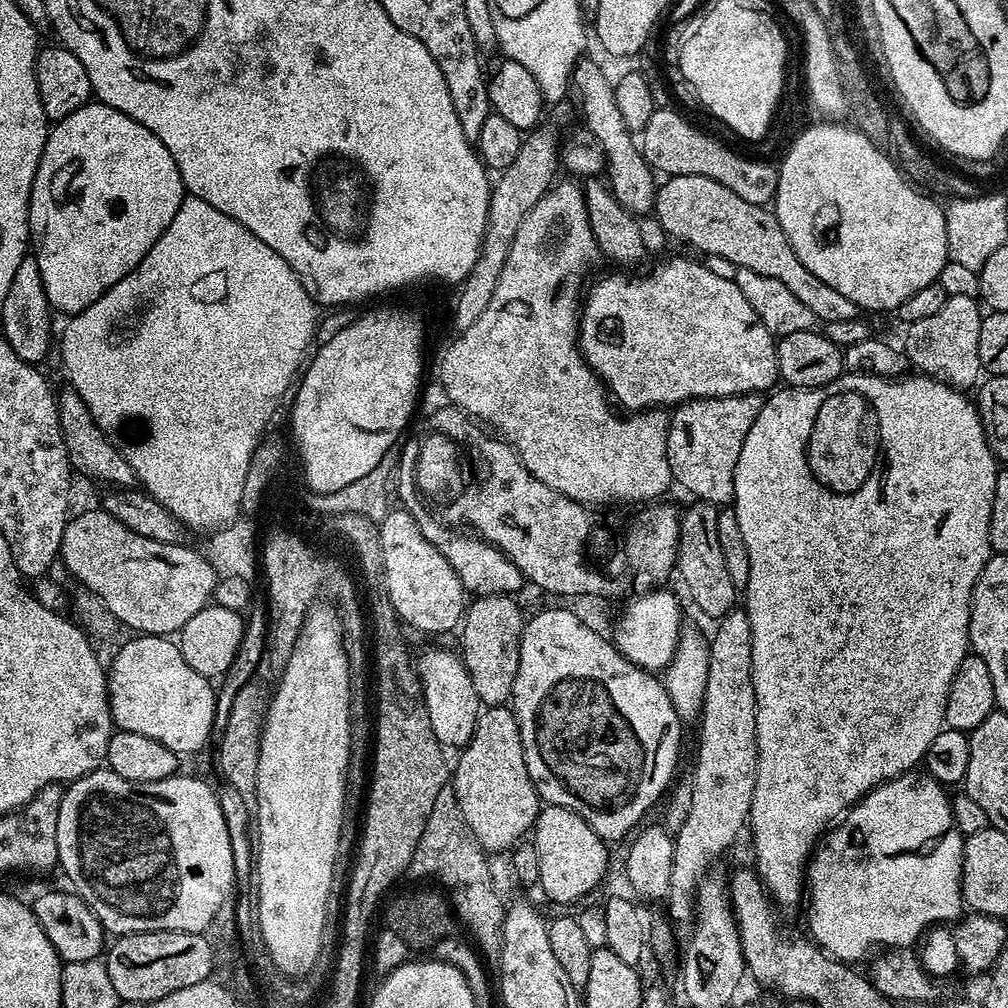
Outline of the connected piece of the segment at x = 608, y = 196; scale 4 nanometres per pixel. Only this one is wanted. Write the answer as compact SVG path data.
M596 178L585 179L582 184L582 191L592 233L596 238L596 247L603 255L605 252L616 263L613 265L636 264L639 260L646 259L651 252L663 250L666 233L660 227L660 223L656 221L655 215L636 216L630 210L626 210L612 196L612 189L608 187L607 183Z

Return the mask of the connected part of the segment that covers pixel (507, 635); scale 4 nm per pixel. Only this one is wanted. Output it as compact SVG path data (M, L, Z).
M511 595L477 596L467 605L462 617L459 651L464 669L470 674L470 682L474 682L474 694L478 694L484 706L507 705L512 698L514 678L518 678L520 639L526 616L512 600L515 599Z

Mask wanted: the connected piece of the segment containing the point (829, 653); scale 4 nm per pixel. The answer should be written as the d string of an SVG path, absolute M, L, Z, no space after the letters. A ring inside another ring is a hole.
M845 374L821 388L784 386L773 391L765 399L758 418L754 418L754 426L750 426L750 434L746 434L746 442L742 442L742 454L738 454L738 466L734 470L734 511L738 518L738 527L742 530L742 542L746 542L746 554L750 554L750 578L742 589L742 607L745 614L748 615L750 638L752 639L752 681L756 695L756 749L758 750L754 798L750 806L747 827L750 832L752 828L752 848L756 851L754 871L759 876L761 883L768 889L769 897L777 905L796 904L799 900L801 903L806 892L806 865L829 825L837 818L843 817L849 808L854 807L873 788L885 784L887 780L892 780L896 776L903 776L905 772L913 771L917 767L915 764L919 765L923 761L926 750L930 750L930 742L934 742L934 738L938 738L938 734L946 727L944 715L946 714L946 698L950 694L950 682L954 682L954 674L958 674L958 666L962 666L962 658L969 655L970 652L968 627L970 626L974 586L978 582L986 562L994 555L990 542L990 514L994 510L994 486L996 485L998 461L988 445L984 427L980 421L980 412L976 409L975 403L969 397L967 400L964 396L967 395L963 391L952 388L941 380L933 380L927 374L905 374L899 378ZM812 400L824 400L820 404L820 409L813 416Z

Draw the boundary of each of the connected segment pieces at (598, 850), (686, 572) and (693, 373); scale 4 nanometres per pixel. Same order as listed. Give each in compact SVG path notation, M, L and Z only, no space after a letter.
M553 804L541 807L534 825L534 843L538 854L539 891L544 891L556 904L572 904L590 895L608 872L609 845L569 808Z
M692 502L688 509L680 512L680 546L676 554L678 576L684 579L684 588L692 599L692 604L704 616L719 618L732 611L738 604L738 590L730 582L730 573L726 571L726 562L722 559L722 545L718 543L718 508L714 504Z
M676 256L673 260L664 260L661 264L656 264L644 277L627 276L627 271L612 270L609 276L604 276L592 289L587 289L582 300L582 307L578 312L578 347L580 355L583 356L592 368L593 372L600 377L605 389L610 393L611 399L616 400L622 407L628 408L629 413L635 414L645 410L664 410L671 406L679 406L688 403L689 400L699 400L701 398L715 398L718 396L738 396L741 394L764 394L777 387L780 380L778 370L778 358L776 357L777 337L762 326L758 314L754 314L754 309L750 307L750 302L738 290L735 280L722 278L719 274L714 274L707 263L696 260L687 260L684 256Z

